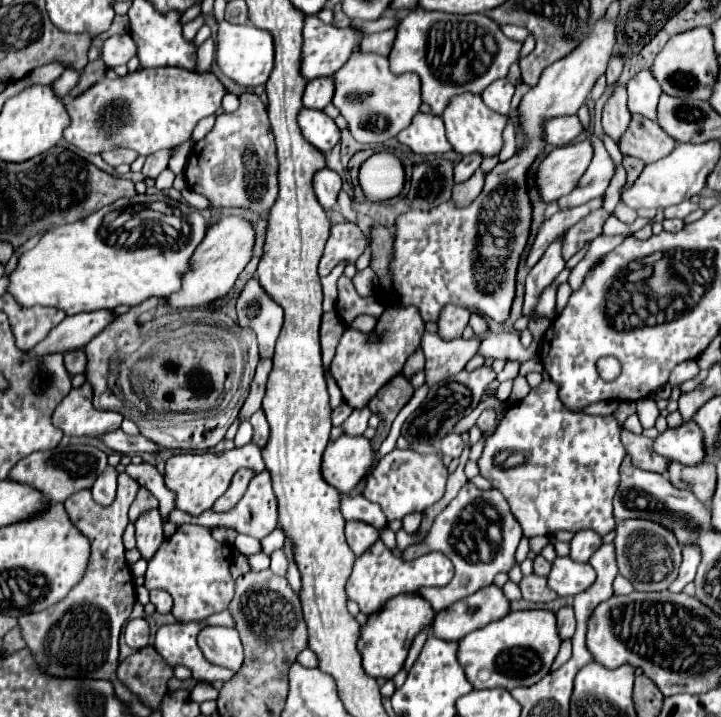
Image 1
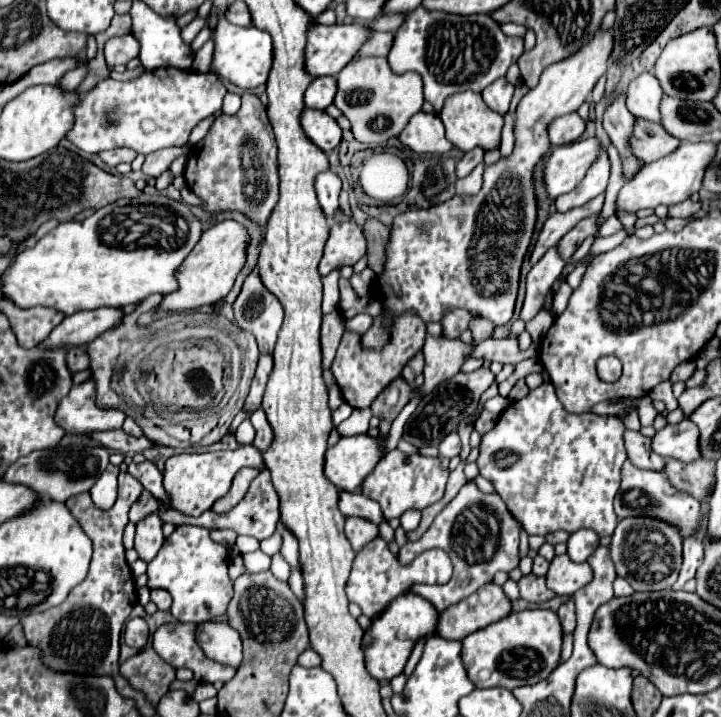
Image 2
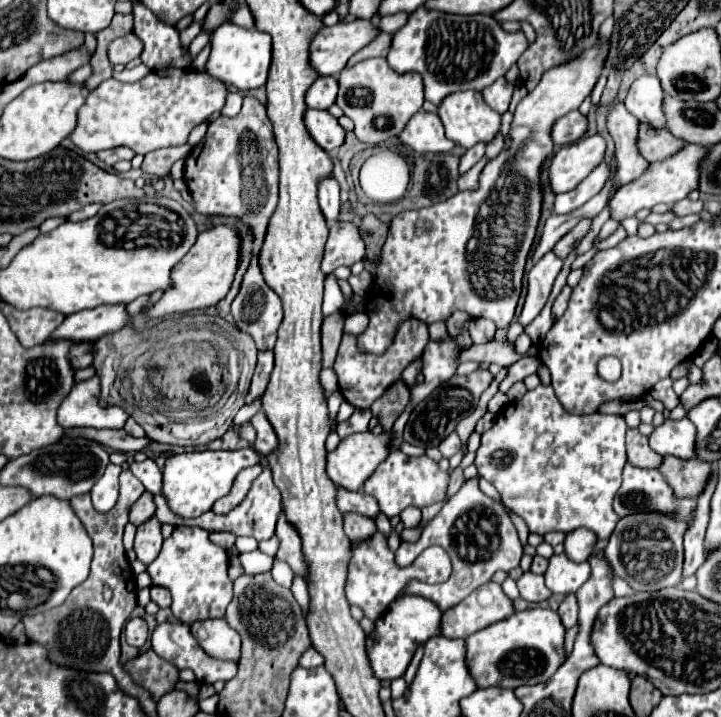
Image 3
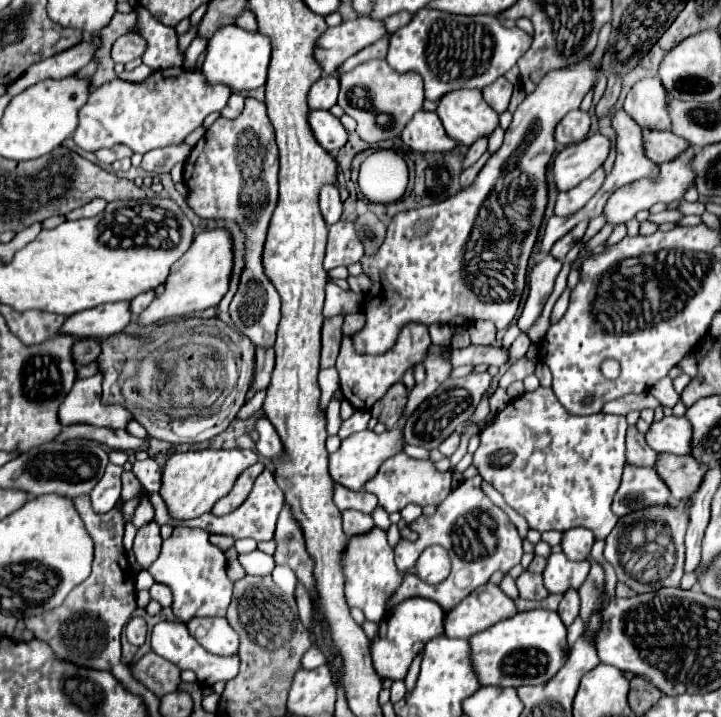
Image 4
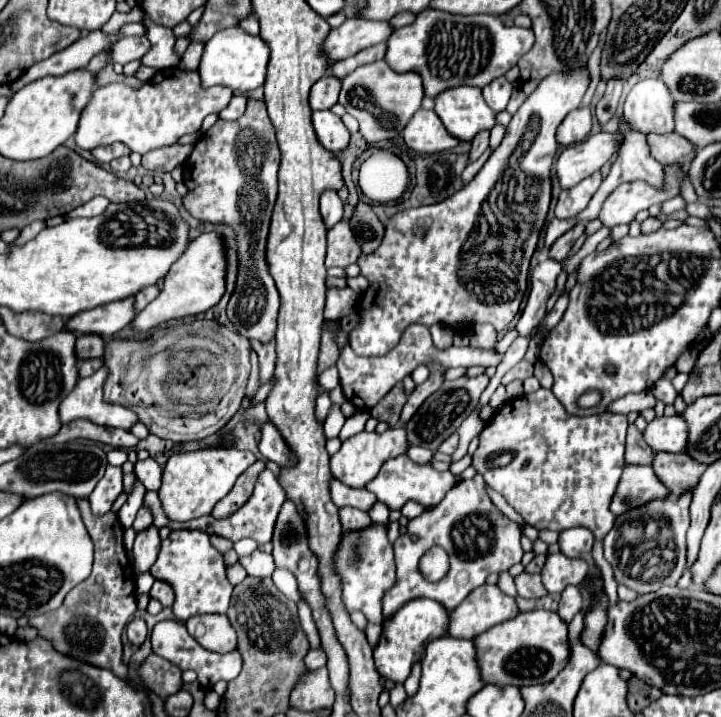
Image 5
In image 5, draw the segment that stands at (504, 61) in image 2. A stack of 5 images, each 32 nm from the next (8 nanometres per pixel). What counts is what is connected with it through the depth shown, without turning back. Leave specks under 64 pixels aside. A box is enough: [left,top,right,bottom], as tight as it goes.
[386,8,532,96]

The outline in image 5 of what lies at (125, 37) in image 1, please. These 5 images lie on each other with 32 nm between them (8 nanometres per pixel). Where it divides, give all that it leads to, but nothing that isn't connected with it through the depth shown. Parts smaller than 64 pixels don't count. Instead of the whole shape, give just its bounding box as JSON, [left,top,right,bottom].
[112,36,152,64]

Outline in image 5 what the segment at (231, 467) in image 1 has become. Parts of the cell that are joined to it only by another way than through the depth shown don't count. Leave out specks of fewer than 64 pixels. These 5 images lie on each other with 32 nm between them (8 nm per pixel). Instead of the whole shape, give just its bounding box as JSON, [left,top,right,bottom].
[158,448,256,522]

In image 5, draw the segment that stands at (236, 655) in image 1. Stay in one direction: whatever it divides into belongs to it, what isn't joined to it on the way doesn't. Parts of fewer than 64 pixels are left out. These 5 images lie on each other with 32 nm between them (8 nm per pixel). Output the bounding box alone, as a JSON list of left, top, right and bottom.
[186,616,236,652]

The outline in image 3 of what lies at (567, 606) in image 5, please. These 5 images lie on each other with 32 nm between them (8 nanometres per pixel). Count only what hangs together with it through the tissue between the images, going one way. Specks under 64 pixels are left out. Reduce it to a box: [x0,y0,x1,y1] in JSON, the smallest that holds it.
[558,594,578,628]

